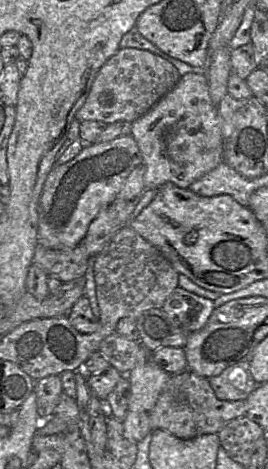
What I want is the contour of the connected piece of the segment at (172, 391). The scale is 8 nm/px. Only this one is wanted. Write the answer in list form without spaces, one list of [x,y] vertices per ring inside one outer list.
[[[186,370],[169,377],[148,415],[152,431],[162,429],[179,439],[189,440],[200,435],[217,434],[231,420],[244,417],[246,401],[218,399],[207,378]]]

